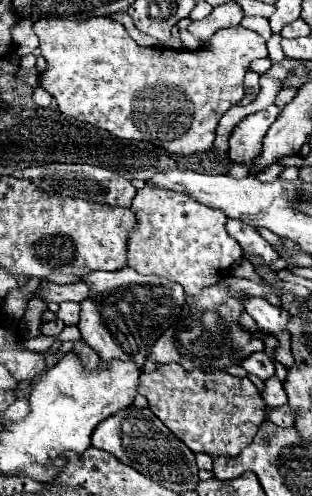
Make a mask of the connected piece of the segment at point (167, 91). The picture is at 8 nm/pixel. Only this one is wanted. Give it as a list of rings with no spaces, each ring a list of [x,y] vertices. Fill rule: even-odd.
[[[102,16],[102,18],[92,18],[92,20],[84,20],[84,22],[78,22],[78,20],[38,20],[34,24],[34,32],[36,36],[40,38],[40,50],[42,50],[42,56],[46,58],[48,62],[48,70],[42,72],[40,76],[40,82],[42,82],[42,88],[48,90],[54,98],[56,98],[56,104],[58,108],[64,112],[64,114],[70,114],[74,116],[76,120],[82,120],[82,122],[90,122],[98,128],[104,128],[112,134],[116,134],[118,138],[124,138],[124,140],[144,140],[144,142],[152,142],[156,146],[162,146],[166,148],[168,152],[174,152],[174,154],[194,154],[194,152],[200,152],[200,150],[208,150],[214,142],[214,130],[218,126],[218,120],[222,118],[222,114],[226,110],[230,110],[232,106],[236,106],[242,96],[244,96],[244,88],[242,88],[242,82],[244,82],[244,74],[250,66],[250,62],[254,62],[256,59],[266,58],[268,56],[268,50],[266,50],[266,42],[252,30],[246,30],[246,28],[222,28],[218,30],[212,40],[210,40],[210,48],[202,48],[202,50],[170,50],[170,48],[142,48],[138,46],[130,34],[126,32],[126,28],[114,20],[110,20],[108,16]]]

